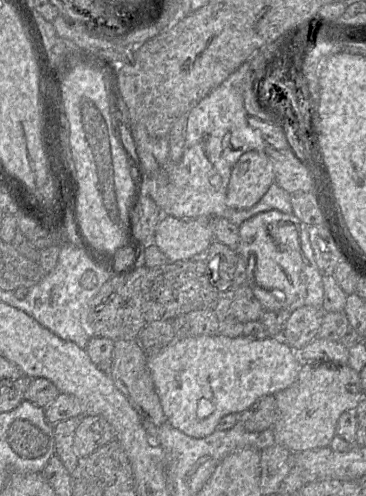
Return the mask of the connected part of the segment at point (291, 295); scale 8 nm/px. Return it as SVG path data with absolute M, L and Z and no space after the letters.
M270 210L261 212L244 221L239 226L239 236L240 241L235 252L246 261L246 284L261 303L263 311L280 309L294 311L302 306L322 308L324 296L323 275L315 261L306 224L292 213L285 214L278 210Z

